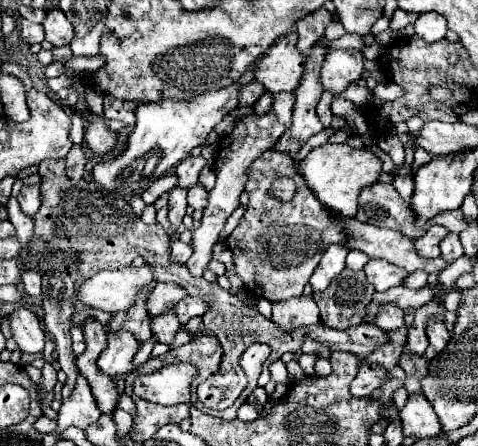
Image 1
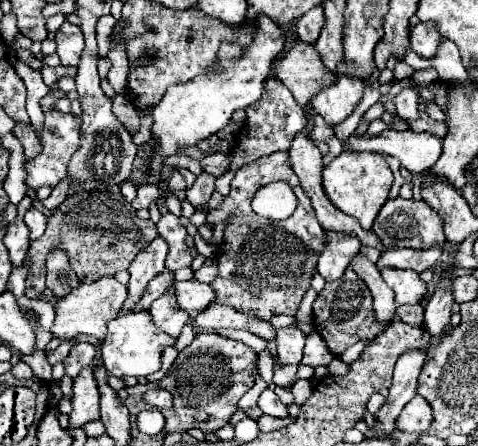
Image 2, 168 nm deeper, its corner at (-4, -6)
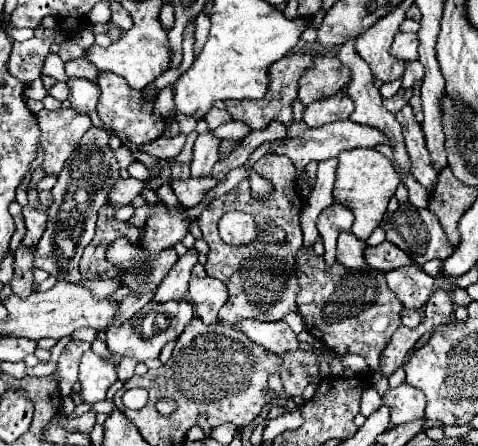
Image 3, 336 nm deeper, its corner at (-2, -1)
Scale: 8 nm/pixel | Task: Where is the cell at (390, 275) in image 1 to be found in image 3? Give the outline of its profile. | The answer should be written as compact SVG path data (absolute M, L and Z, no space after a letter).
M419 265L399 267L385 273L387 285L405 307L423 307L433 293L433 277L427 275Z

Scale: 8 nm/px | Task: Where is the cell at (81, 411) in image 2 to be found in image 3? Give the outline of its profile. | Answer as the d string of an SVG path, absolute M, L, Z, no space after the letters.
M93 351L83 353L79 365L79 383L81 383L81 399L83 403L103 401L107 389L117 381L117 371L111 361L101 361Z

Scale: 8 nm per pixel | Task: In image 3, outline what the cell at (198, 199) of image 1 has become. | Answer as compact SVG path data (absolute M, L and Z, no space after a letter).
M203 133L197 137L193 147L193 161L191 161L191 177L209 177L213 165L219 161L217 157L219 141L211 133Z

